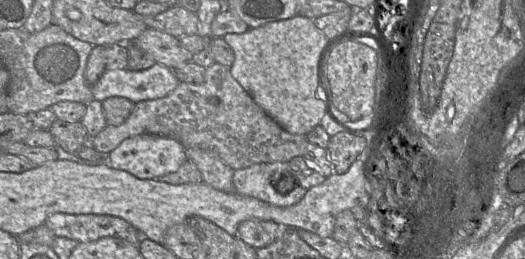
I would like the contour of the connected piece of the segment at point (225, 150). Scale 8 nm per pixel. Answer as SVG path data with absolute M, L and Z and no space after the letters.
M217 62L206 68L205 80L202 84L180 82L170 94L163 98L135 103L130 116L123 124L119 126L107 125L91 139L91 143L98 152L108 156L124 140L142 134L175 139L183 145L185 150L200 148L214 151L233 170L261 163L289 162L294 157L302 157L308 143L306 135L291 134L279 126L233 78L230 67Z

